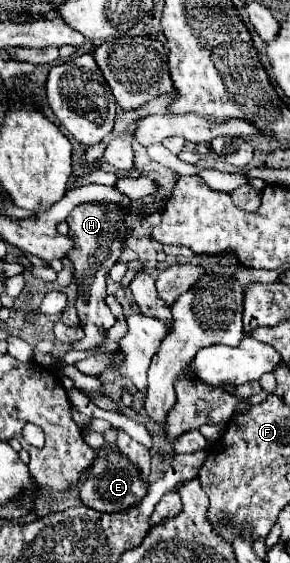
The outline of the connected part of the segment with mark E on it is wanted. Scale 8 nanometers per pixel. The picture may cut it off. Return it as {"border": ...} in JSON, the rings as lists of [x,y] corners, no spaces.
{"border":[[[105,443],[101,449],[97,449],[97,461],[93,461],[93,467],[89,467],[87,479],[79,489],[79,499],[83,505],[87,505],[95,511],[121,513],[121,511],[137,505],[137,501],[141,501],[141,497],[145,497],[145,493],[147,493],[147,481],[143,481],[139,467],[133,465],[111,443]]]}

